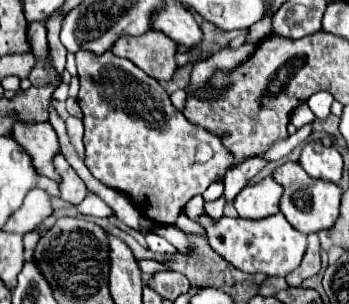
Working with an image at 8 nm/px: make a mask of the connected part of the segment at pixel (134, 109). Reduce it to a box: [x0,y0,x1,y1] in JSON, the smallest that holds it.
[75,50,237,224]

